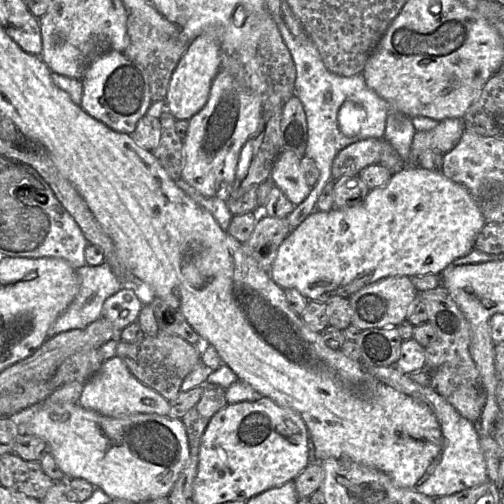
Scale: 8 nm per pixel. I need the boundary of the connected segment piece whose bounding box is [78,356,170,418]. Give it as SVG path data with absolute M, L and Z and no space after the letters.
M119 357L104 361L98 372L83 386L78 404L109 417L123 417L133 414L157 414L167 416L169 401L152 388L141 383Z

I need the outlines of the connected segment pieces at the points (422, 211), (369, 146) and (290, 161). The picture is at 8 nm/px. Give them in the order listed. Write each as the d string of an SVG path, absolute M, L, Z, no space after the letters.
M459 118L445 119L440 122L437 127L428 131L416 131L409 156L405 161L405 168L397 173L394 173L385 185L370 190L365 200L359 205L346 208L333 208L327 212L315 210L299 226L297 226L297 228L290 232L290 234L280 244L277 255L271 265L269 273L272 280L282 289L297 289L309 301L326 303L333 297L348 298L366 285L386 277L412 277L426 274L442 274L452 265L454 260L470 253L474 249L477 235L486 225L486 221L478 205L472 199L470 193L465 187L447 178L442 171L431 171L419 167L419 159L424 151L431 149L442 154L448 153L458 144L464 131L464 121Z
M368 138L342 149L335 156L331 167L331 179L344 174L357 174L366 166L380 163L384 138Z
M282 150L269 177L294 206L300 204L311 190L301 168L300 159L294 152Z

